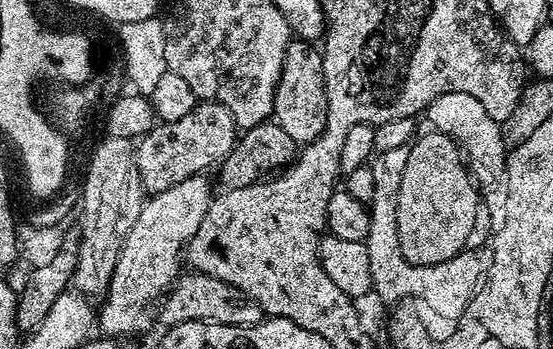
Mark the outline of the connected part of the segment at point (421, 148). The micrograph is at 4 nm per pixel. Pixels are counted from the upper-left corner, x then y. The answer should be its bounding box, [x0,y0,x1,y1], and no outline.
[397,130,479,268]

